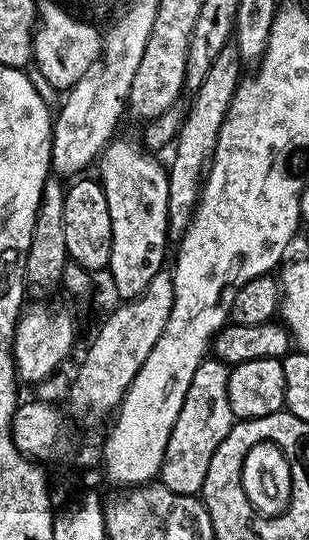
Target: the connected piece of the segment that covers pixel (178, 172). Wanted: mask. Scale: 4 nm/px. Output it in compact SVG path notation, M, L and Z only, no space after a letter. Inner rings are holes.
M234 41L225 44L213 60L213 68L201 80L198 90L194 91L186 118L182 121L178 137L173 143L175 159L167 170L169 180L169 208L167 209L167 233L172 239L179 240L189 228L195 209L199 203L199 197L203 191L203 179L207 177L207 167L210 166L212 158L215 157L215 145L221 132L221 124L231 107L233 96L237 92L244 73L245 63L239 57L239 47ZM240 73L240 74L239 74Z

